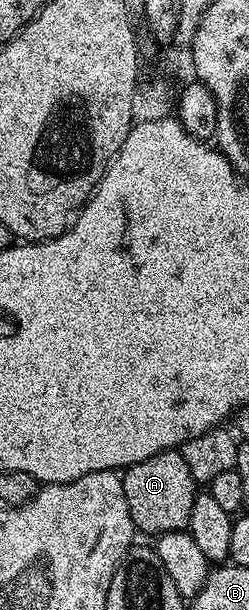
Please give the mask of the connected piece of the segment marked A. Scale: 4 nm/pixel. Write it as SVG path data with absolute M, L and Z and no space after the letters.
M167 451L144 459L130 466L121 474L124 495L128 499L128 511L139 534L176 533L190 524L190 516L196 496L196 482L188 463L184 463L181 452Z

